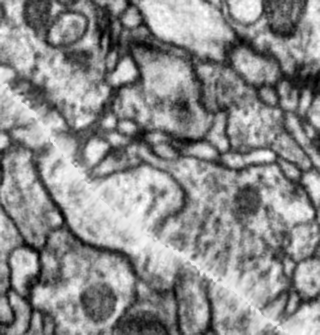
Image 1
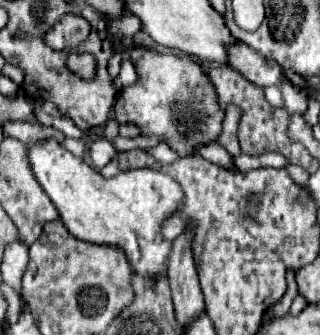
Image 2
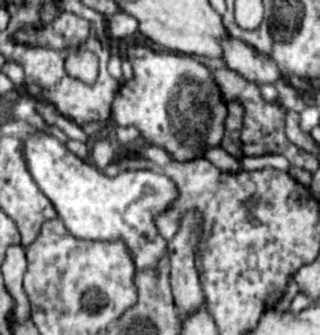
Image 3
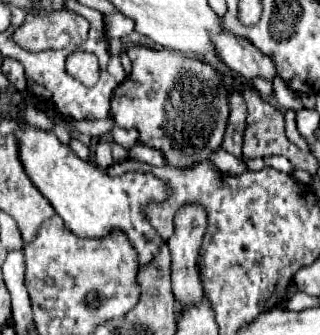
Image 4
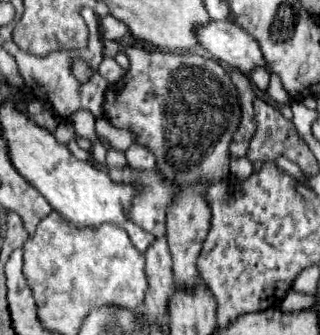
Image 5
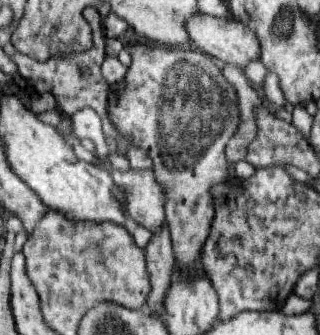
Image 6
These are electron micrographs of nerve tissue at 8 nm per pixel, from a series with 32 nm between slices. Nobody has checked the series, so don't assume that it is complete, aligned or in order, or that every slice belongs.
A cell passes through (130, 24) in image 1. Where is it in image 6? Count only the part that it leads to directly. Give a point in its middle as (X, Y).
(113, 26)

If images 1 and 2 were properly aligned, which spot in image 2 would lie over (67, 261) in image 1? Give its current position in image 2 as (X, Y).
(60, 256)

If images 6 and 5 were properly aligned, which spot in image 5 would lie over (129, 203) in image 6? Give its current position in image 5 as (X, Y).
(128, 206)

